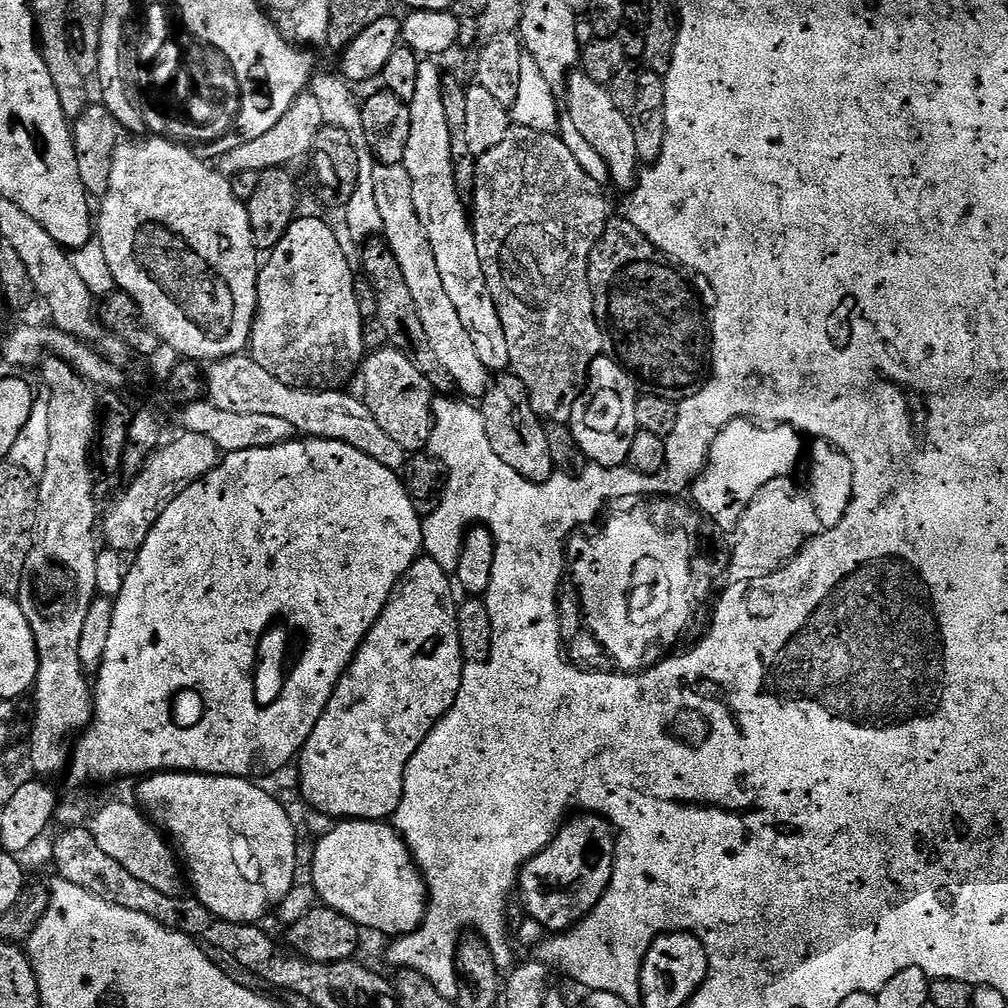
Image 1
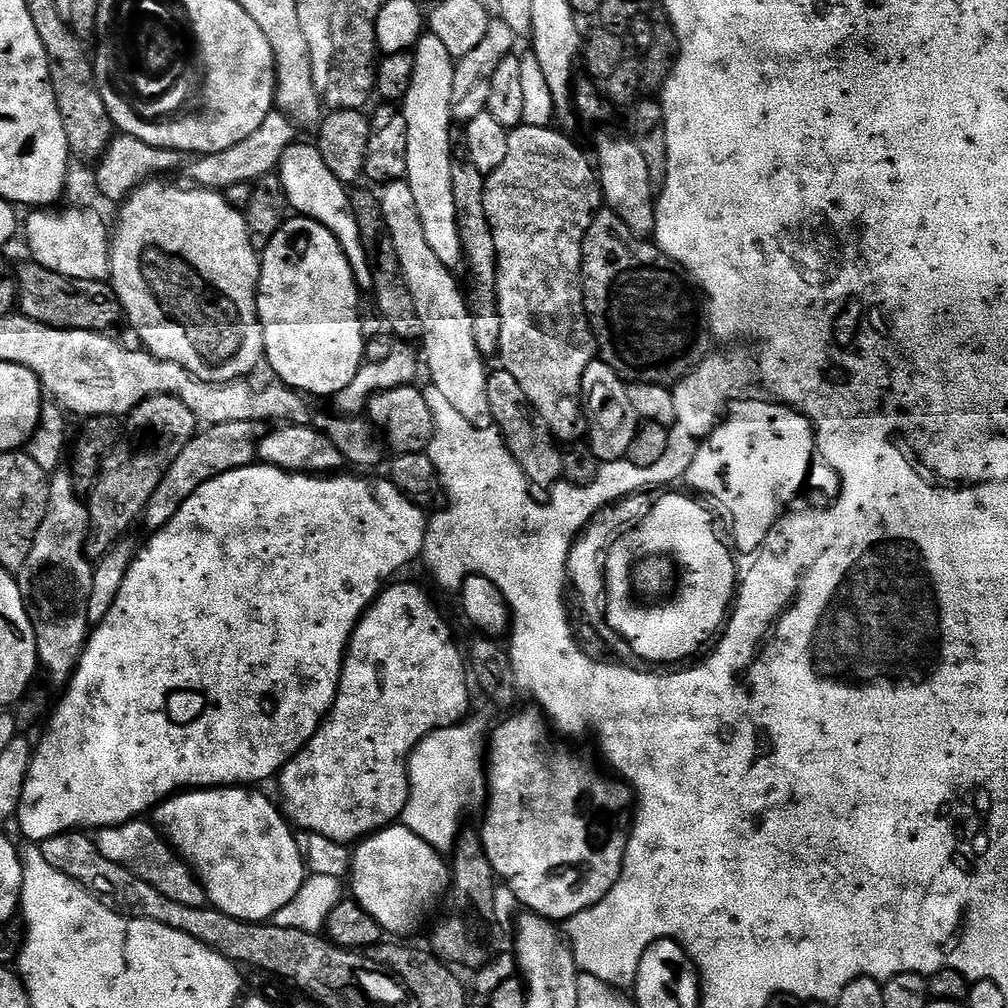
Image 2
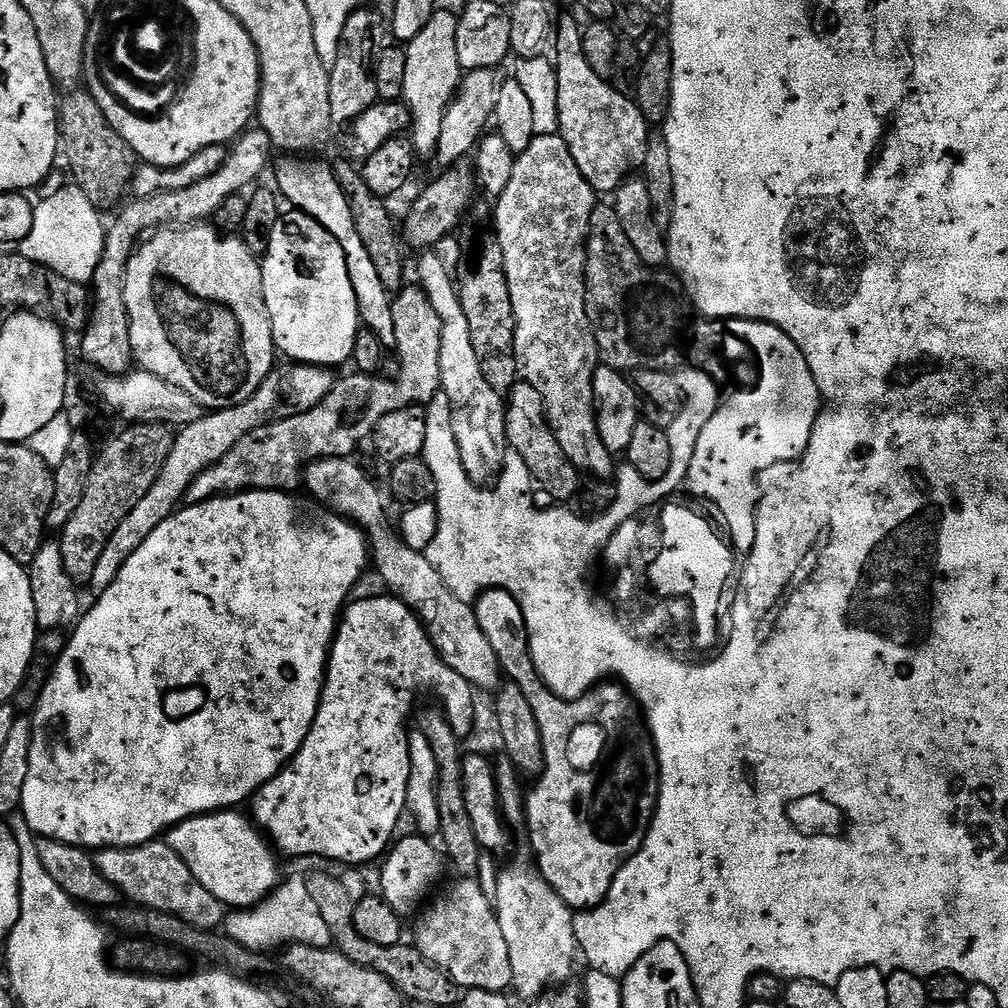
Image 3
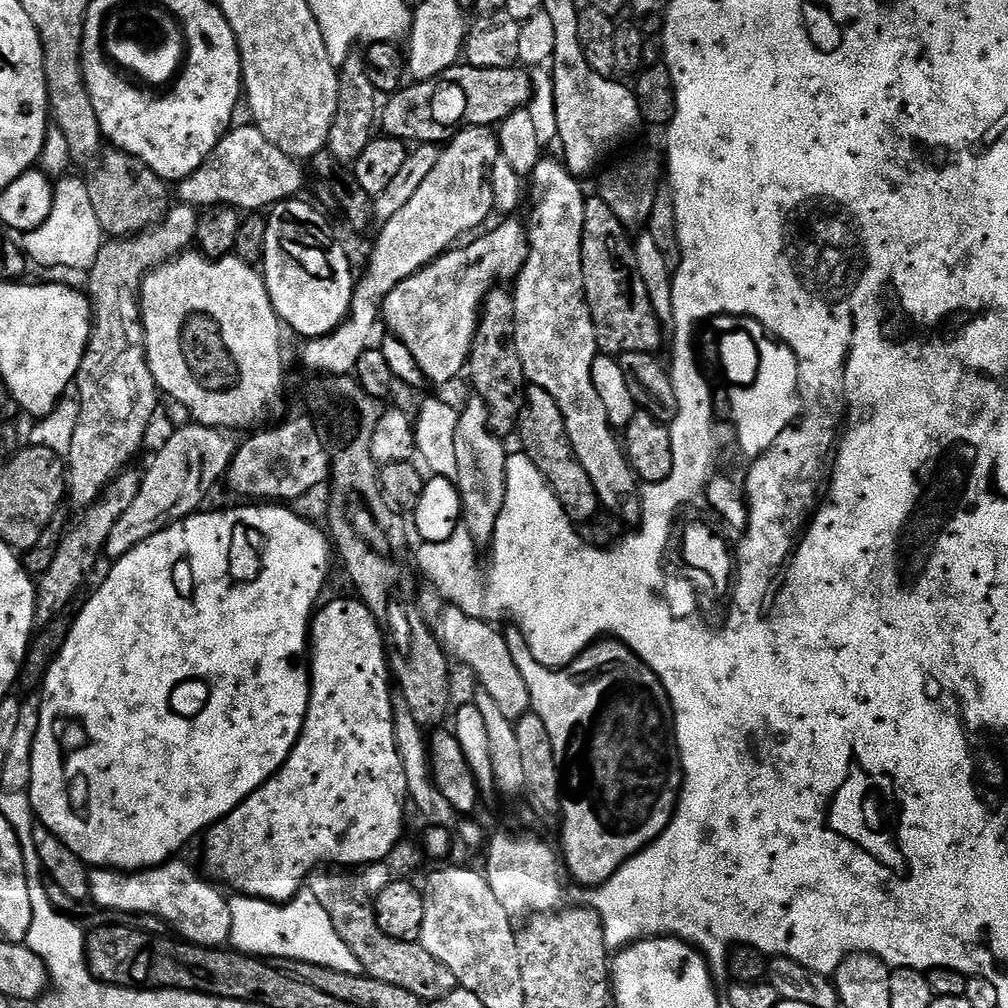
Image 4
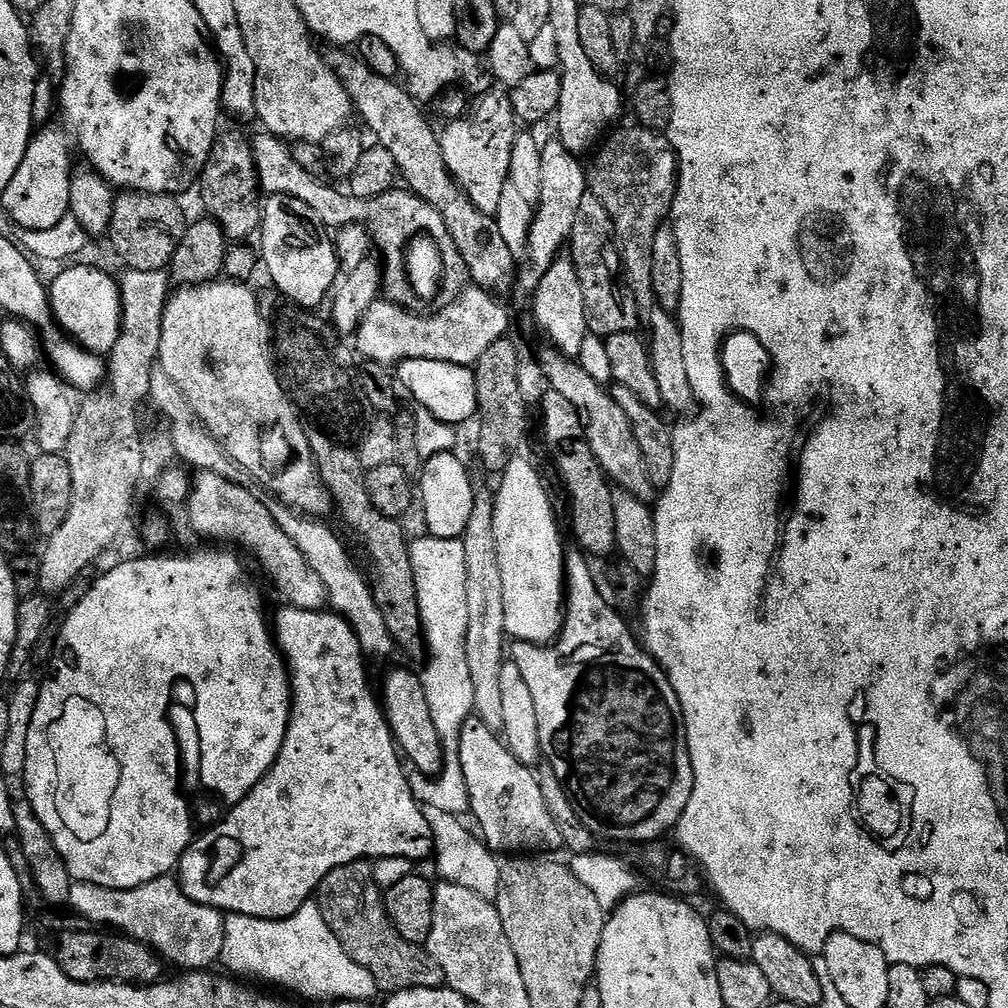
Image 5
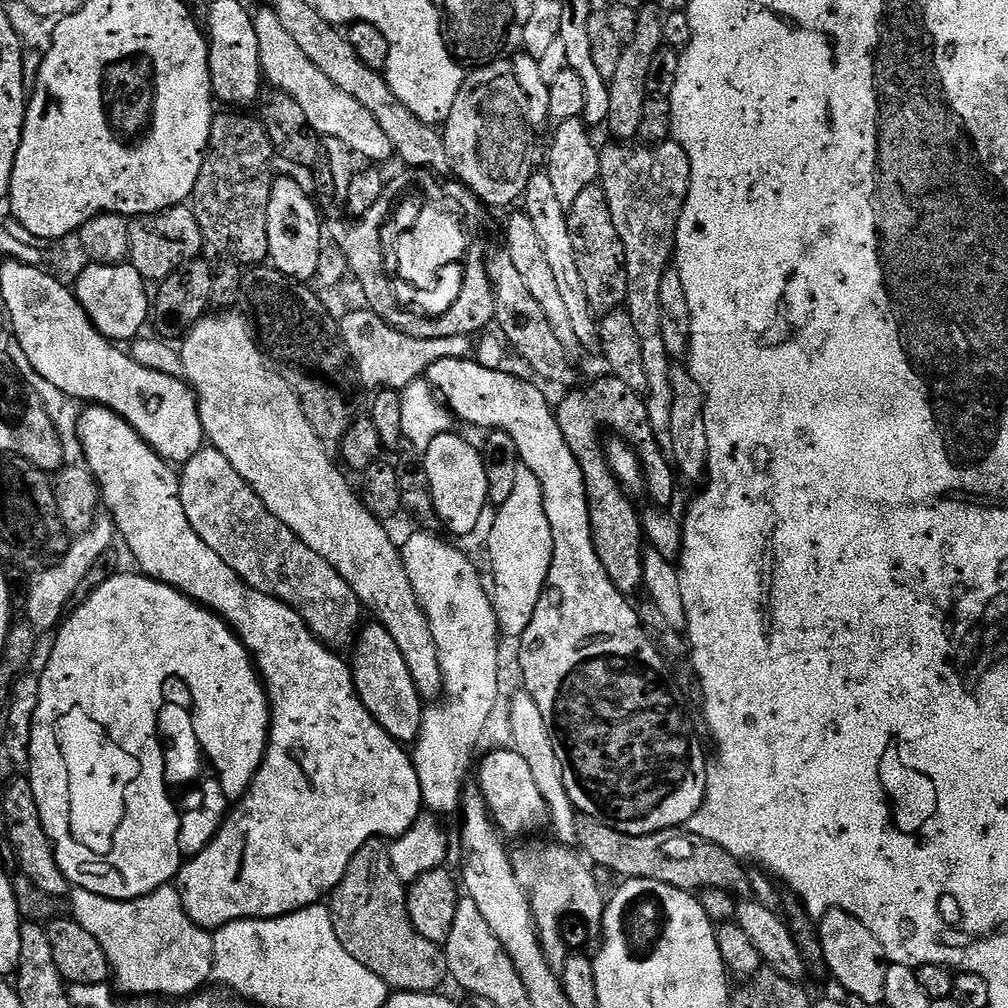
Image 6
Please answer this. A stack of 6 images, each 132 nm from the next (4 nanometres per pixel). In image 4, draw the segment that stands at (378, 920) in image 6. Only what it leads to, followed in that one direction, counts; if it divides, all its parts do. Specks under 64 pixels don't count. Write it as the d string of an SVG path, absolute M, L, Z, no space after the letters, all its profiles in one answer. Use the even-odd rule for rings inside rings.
M328 866L313 870L308 873L306 887L318 898L318 905L326 910L338 937L346 942L351 953L364 967L363 975L378 982L390 982L390 986L402 986L402 990L410 990L410 994L414 994L422 1002L441 1000L455 992L458 985L454 974L450 974L450 970L442 966L442 962L435 960L419 942L404 944L382 934L370 896L364 892L355 875L347 876L344 872L347 871L333 870Z

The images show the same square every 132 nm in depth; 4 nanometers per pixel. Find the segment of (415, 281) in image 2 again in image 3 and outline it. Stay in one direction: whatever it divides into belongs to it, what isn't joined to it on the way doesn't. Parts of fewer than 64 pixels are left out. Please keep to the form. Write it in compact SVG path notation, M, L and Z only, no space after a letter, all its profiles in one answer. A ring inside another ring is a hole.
M436 256L422 257L420 280L428 301L440 319L440 386L452 411L452 429L458 442L460 464L473 482L491 481L499 477L510 451L504 421L505 401L501 393L490 386L486 374L482 374L482 366L478 366L478 354L474 354L474 342L470 342L470 326L466 323L466 314L460 305L460 294L449 265L447 268Z

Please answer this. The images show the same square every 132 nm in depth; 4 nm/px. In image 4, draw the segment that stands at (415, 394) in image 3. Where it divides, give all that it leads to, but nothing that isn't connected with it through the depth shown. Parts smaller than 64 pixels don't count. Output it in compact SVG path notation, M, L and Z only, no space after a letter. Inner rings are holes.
M516 218L501 219L504 221L493 232L488 232L485 236L477 235L477 240L465 248L453 247L398 286L394 286L394 290L390 290L390 294L385 298L382 309L383 323L388 323L388 328L392 331L389 333L395 339L401 340L406 350L410 350L410 354L414 354L414 362L418 362L421 377L425 381L448 384L459 372L461 375L467 369L468 355L472 353L472 343L476 337L484 299L501 282L515 281L520 275L528 257L528 234L521 221L519 224L512 219ZM307 415L288 420L269 432L257 431L237 447L232 465L226 473L226 484L236 496L249 496L252 502L292 502L312 492L330 476L330 465L320 435Z

